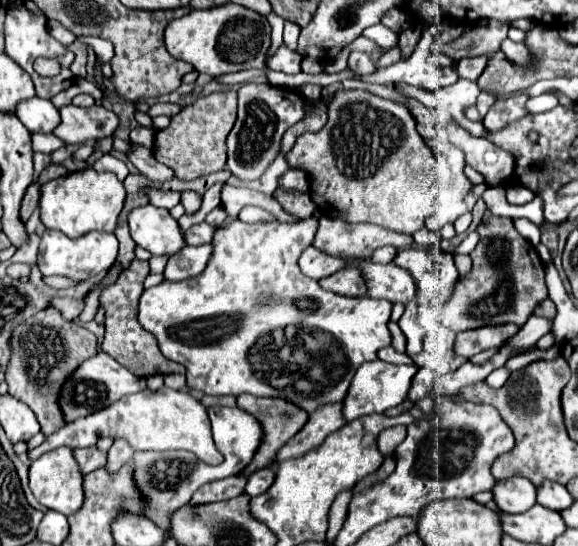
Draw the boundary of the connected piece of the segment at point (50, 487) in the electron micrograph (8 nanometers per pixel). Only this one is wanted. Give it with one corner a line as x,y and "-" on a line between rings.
67,446
43,454
41,458
33,460
29,466
29,488
39,500
39,504
47,506
49,510
57,510
65,516
81,508
81,502
83,502
81,482
83,482
83,474
73,458
73,448
67,448

